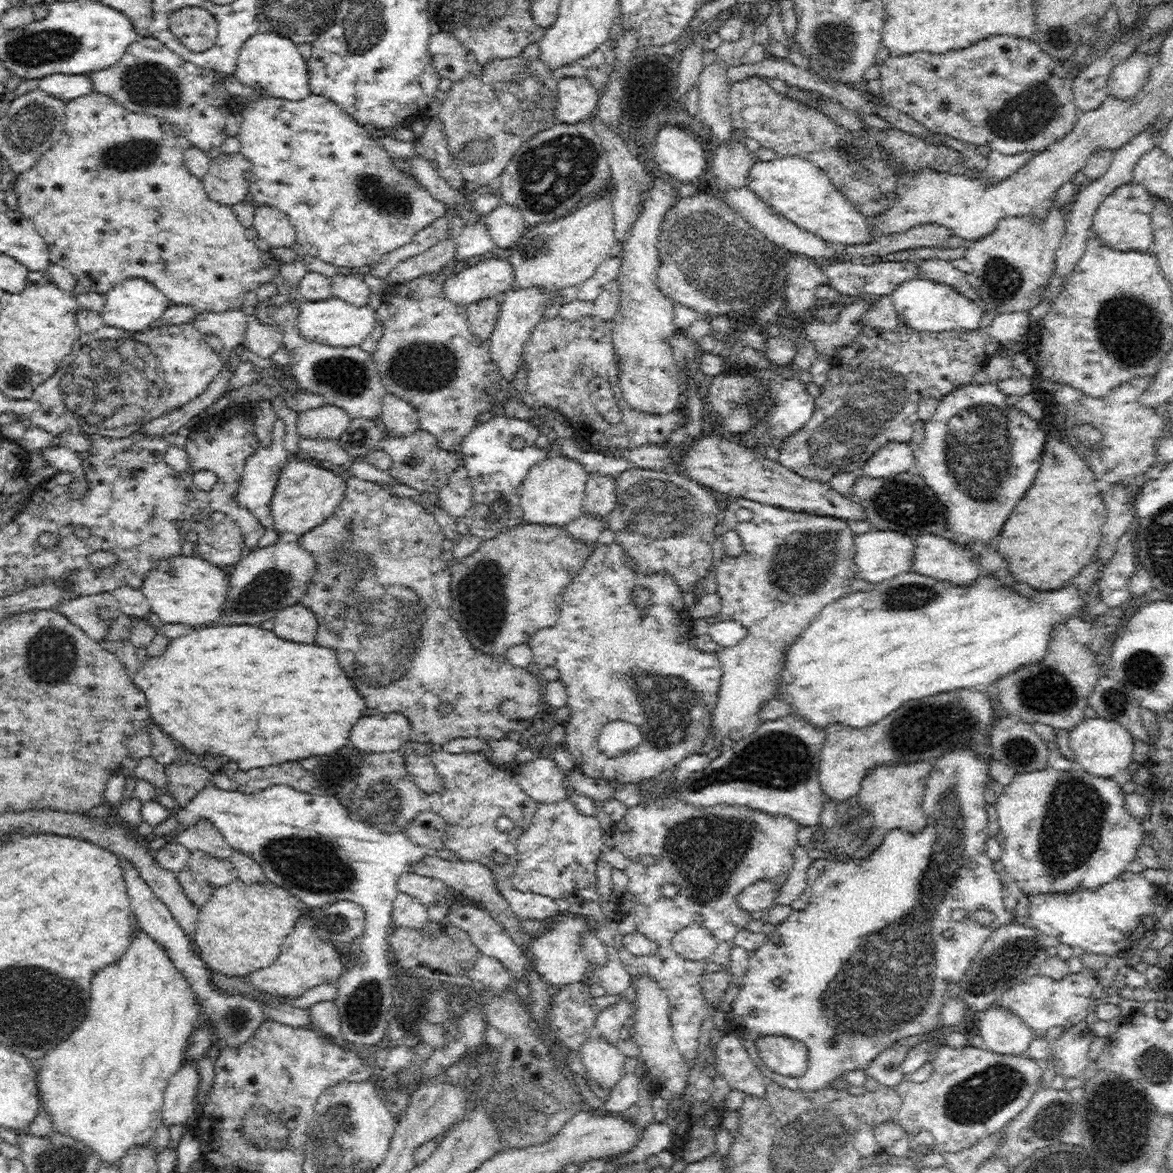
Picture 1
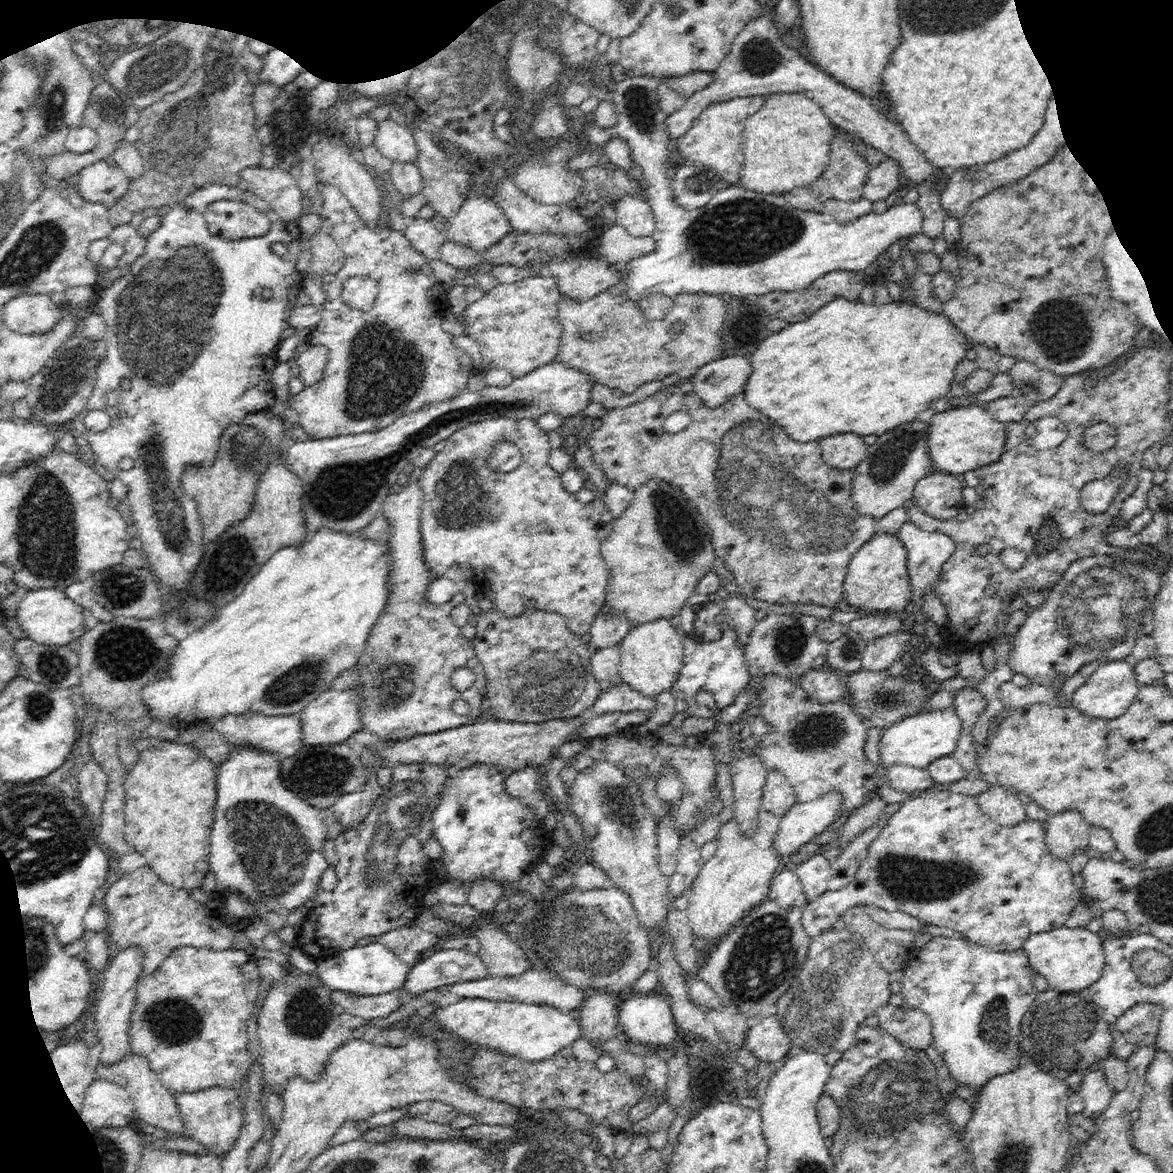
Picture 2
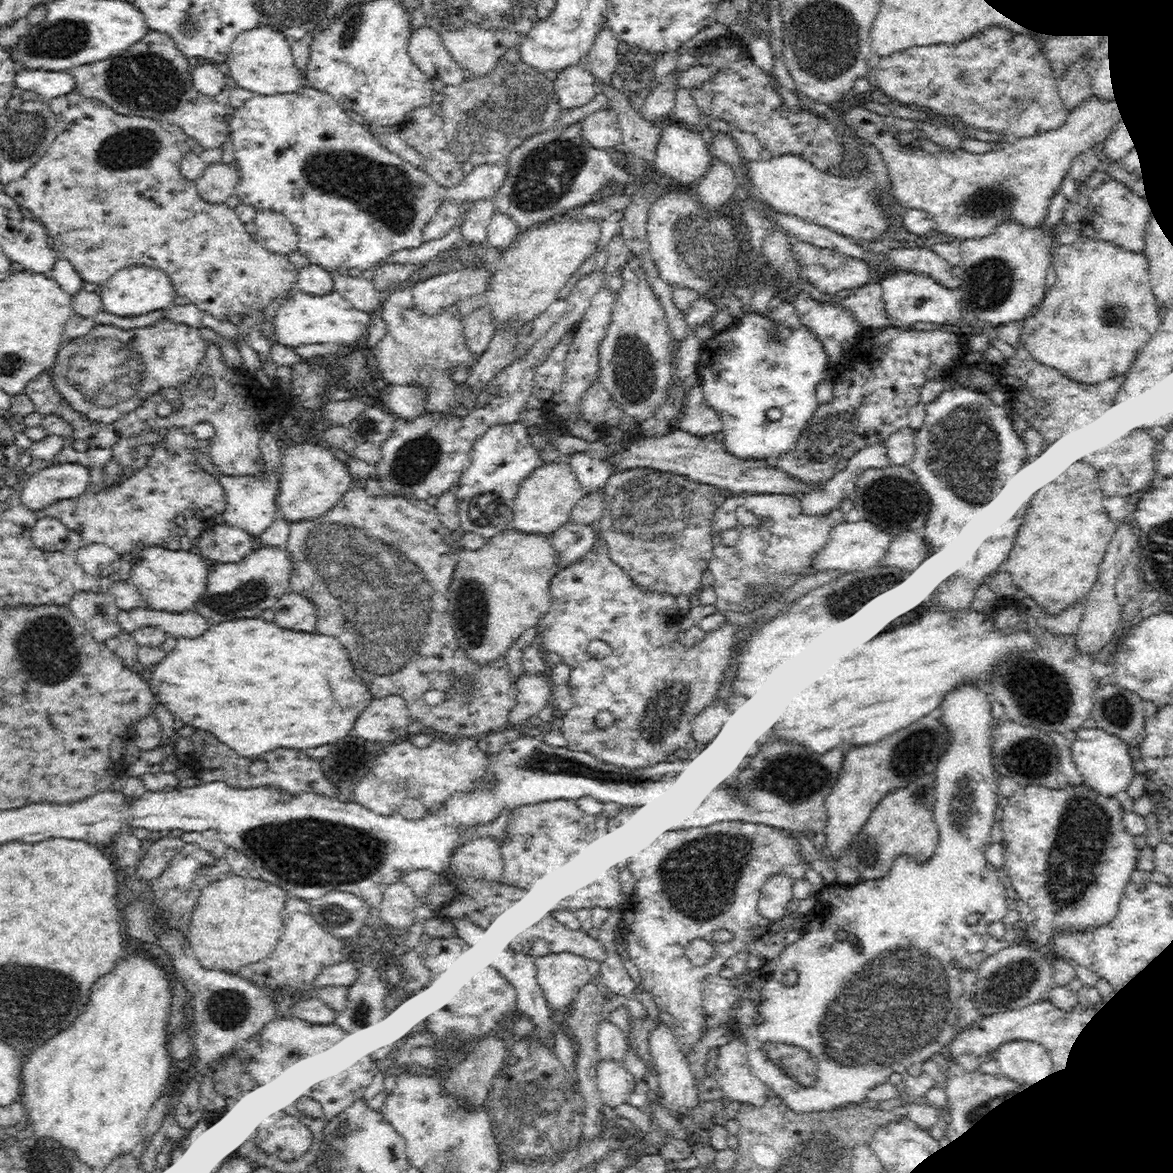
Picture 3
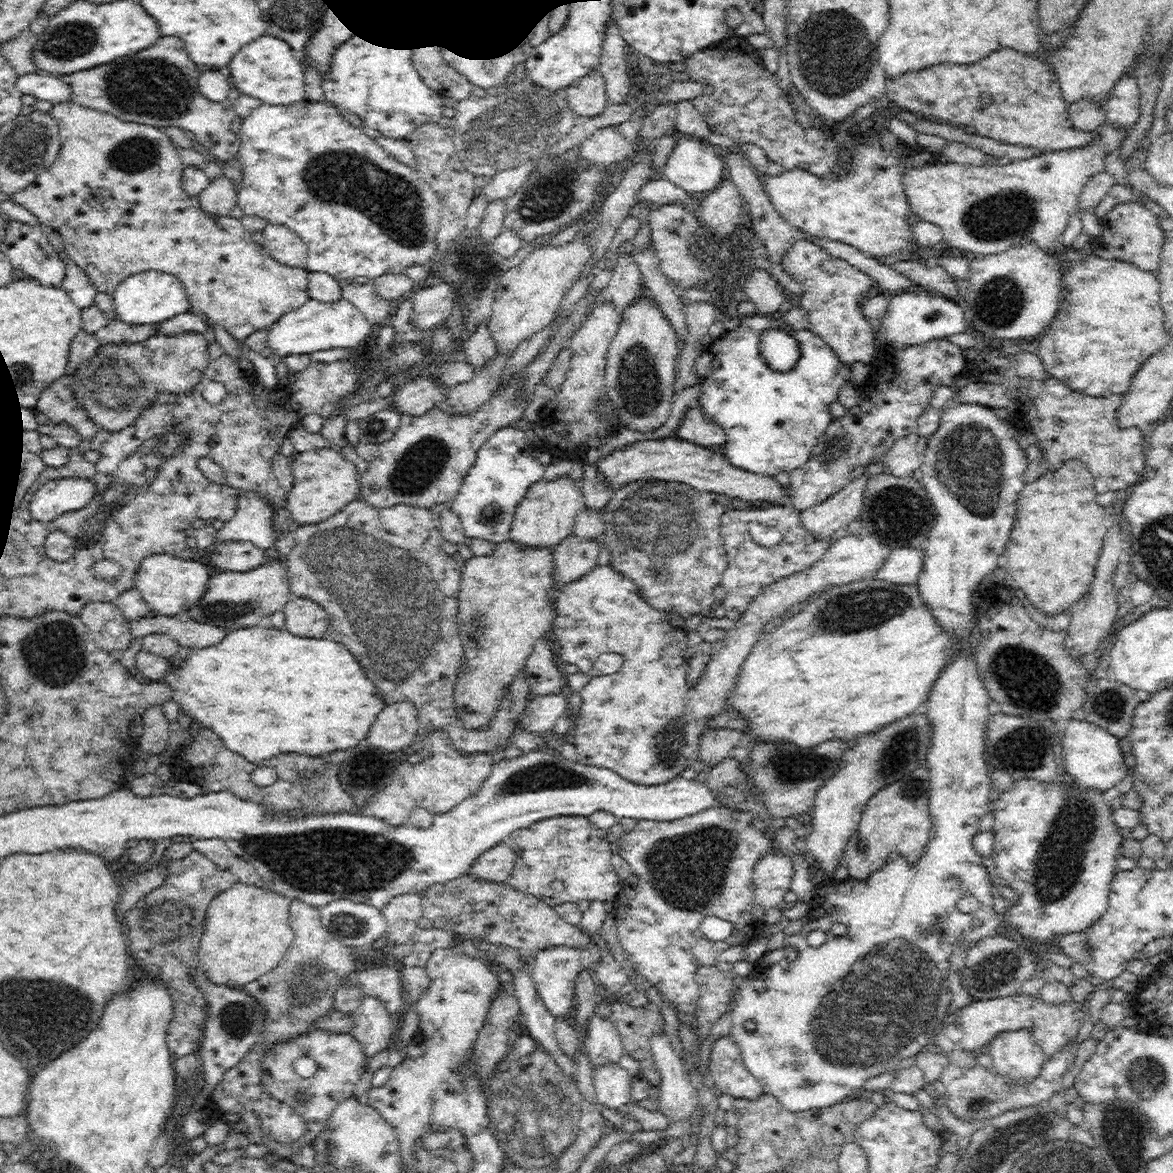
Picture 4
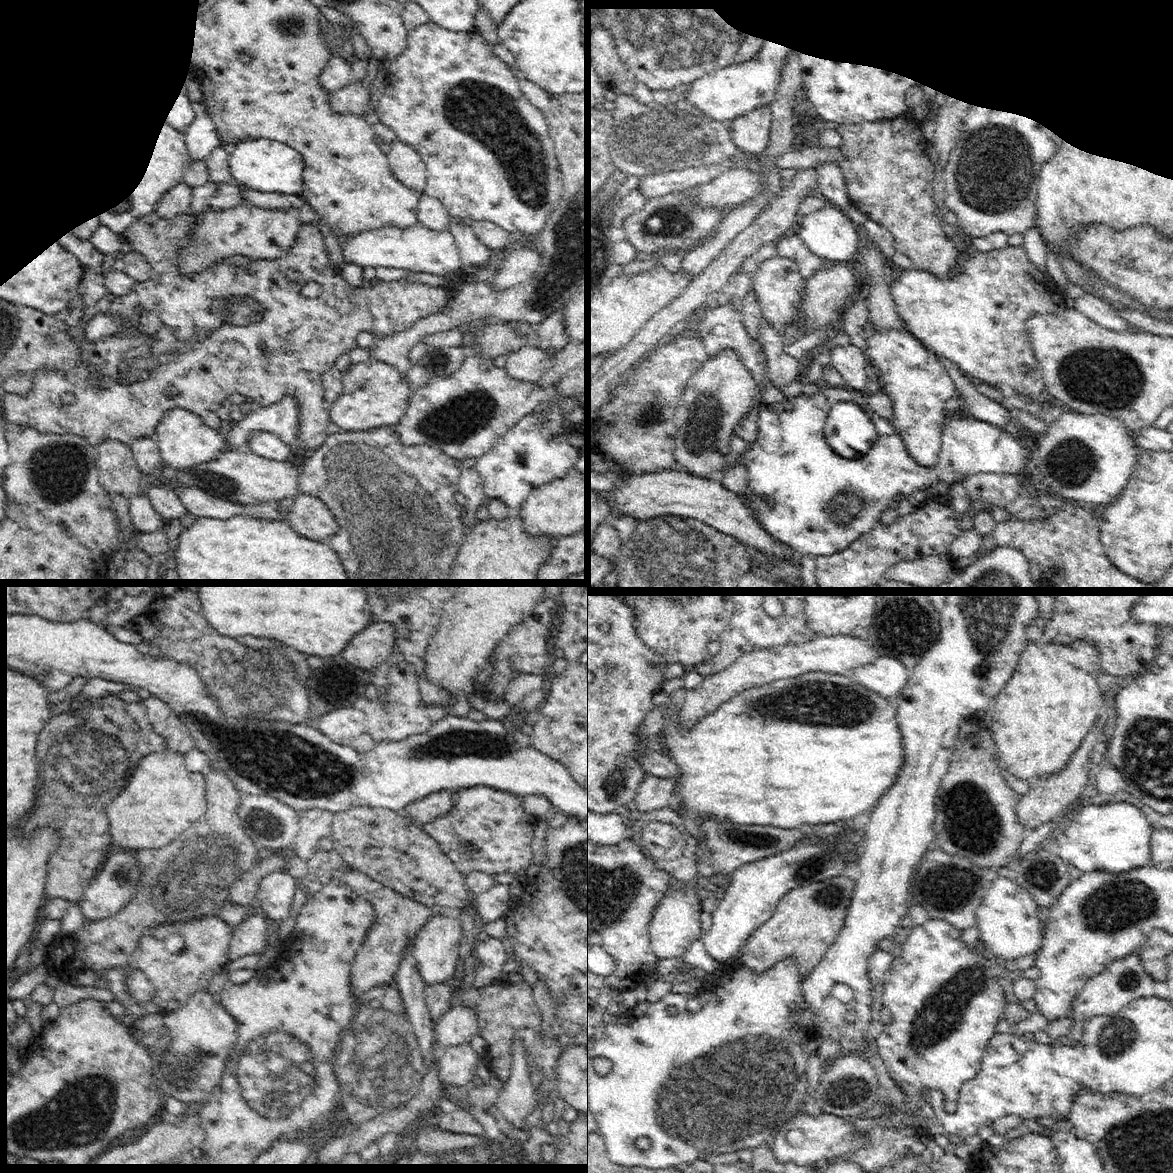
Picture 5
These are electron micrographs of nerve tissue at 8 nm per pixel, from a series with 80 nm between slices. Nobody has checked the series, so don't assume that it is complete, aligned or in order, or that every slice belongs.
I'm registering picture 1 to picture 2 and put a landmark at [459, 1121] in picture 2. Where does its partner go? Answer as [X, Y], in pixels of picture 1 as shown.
[896, 133]

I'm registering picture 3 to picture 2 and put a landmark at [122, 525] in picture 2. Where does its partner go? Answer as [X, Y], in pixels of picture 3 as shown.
[1006, 820]

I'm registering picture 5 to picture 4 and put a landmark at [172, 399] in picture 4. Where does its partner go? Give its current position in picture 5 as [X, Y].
[250, 269]

